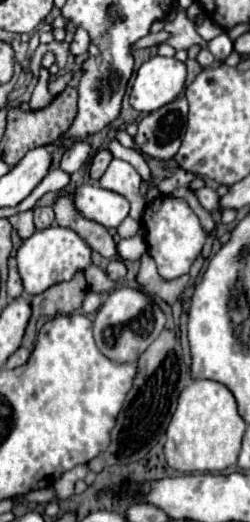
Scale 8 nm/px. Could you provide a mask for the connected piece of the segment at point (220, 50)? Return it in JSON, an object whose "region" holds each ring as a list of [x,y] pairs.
{"region":[[[220,33],[218,37],[214,37],[212,41],[208,41],[208,49],[212,51],[212,55],[216,57],[216,61],[224,61],[232,51],[232,39],[226,33]]]}

